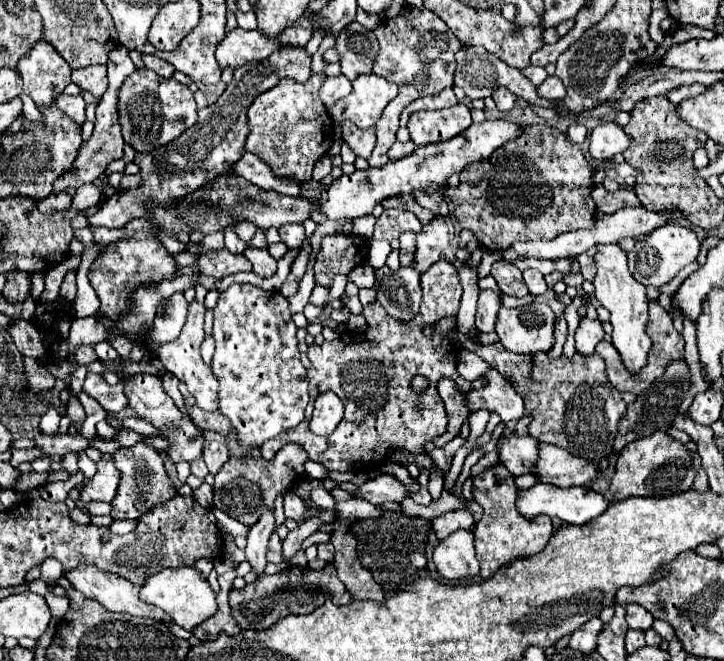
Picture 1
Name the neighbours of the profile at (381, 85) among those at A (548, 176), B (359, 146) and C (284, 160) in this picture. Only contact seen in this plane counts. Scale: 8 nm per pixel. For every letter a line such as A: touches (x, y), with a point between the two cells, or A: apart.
A: apart
B: touches (356, 125)
C: touches (331, 117)

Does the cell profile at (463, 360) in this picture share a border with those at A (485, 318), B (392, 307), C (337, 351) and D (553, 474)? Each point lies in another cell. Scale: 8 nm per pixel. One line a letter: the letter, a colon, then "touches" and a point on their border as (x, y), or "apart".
A: apart
B: apart
C: touches (458, 372)
D: apart

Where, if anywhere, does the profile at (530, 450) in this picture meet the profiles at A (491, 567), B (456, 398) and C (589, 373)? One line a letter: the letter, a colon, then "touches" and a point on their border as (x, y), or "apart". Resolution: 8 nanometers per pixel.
A: touches (506, 469)
B: apart
C: touches (534, 437)

